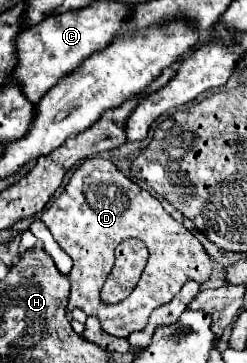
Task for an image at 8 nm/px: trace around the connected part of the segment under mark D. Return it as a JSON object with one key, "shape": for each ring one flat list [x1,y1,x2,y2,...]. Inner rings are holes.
{"shape":[[102,157,86,159,74,169,70,183,50,203,50,207,42,211,40,221,74,261,72,271,66,275,70,281,68,313,78,307,86,315,98,317,104,331,110,335,128,337,130,333,144,329,150,313,168,303,188,279,204,283,212,273,210,257,194,233,172,219,156,197,130,181,114,163],[130,237,142,239,150,249,148,265,142,271,136,289,124,301,106,305,100,299,100,289,112,269,114,249]]}

